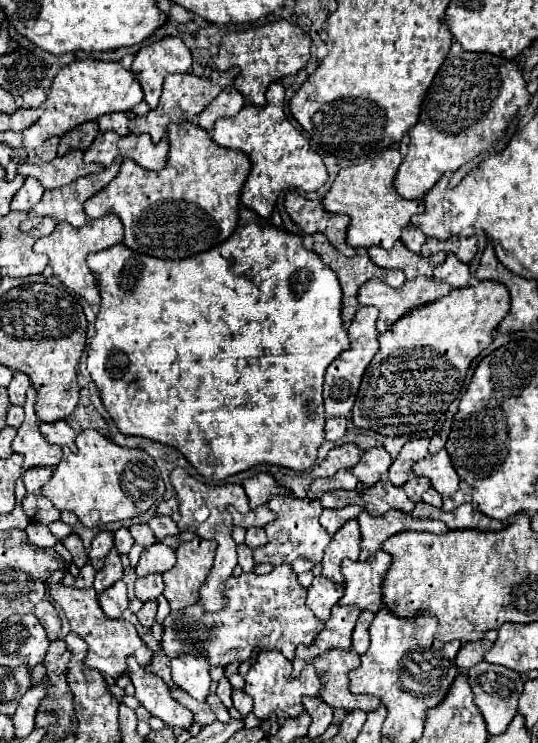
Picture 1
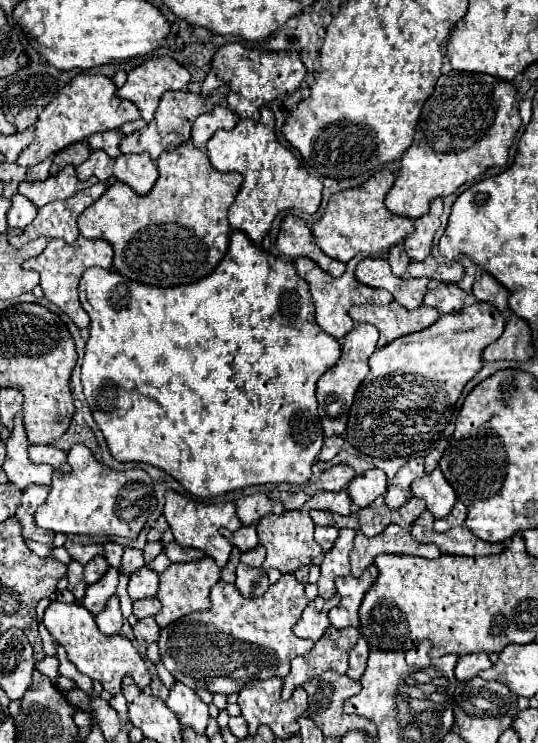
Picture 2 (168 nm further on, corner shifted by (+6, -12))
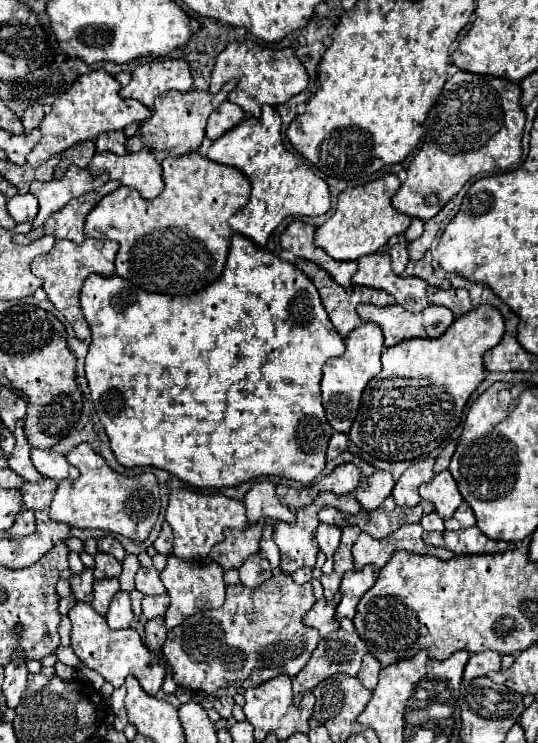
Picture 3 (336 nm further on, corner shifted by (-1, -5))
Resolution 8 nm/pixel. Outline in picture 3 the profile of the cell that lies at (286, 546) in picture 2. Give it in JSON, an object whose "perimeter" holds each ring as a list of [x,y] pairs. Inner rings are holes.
{"perimeter":[[[312,503],[298,509],[294,523],[276,523],[274,521],[274,541],[280,545],[280,569],[284,573],[294,573],[302,567],[314,567],[318,543],[316,543],[316,525],[320,505]]]}

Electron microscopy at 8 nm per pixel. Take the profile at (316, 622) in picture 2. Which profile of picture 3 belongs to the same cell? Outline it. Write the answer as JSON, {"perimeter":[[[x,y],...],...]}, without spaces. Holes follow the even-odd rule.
{"perimeter":[[[336,595],[332,601],[326,601],[326,599],[320,599],[312,605],[312,609],[304,615],[302,623],[306,627],[314,627],[320,631],[320,637],[328,637],[330,633],[336,633],[340,623],[336,621],[334,617],[334,609],[338,605],[338,599],[340,595]]]}

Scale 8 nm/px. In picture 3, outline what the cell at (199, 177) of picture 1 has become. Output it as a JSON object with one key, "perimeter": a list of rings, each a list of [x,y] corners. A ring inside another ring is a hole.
{"perimeter":[[[188,153],[182,157],[166,157],[162,161],[164,169],[164,191],[156,199],[144,199],[136,189],[120,185],[110,195],[88,213],[84,223],[86,237],[94,239],[114,239],[120,243],[116,273],[144,291],[166,293],[166,295],[190,295],[222,275],[226,255],[230,249],[232,229],[228,219],[242,209],[250,199],[248,177],[228,165],[214,163],[200,153]]]}

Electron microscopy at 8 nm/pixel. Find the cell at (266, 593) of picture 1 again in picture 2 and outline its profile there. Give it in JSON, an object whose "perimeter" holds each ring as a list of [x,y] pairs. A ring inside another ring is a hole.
{"perimeter":[[[281,576],[263,596],[247,600],[239,596],[233,584],[217,582],[211,588],[211,602],[211,610],[191,612],[165,626],[157,642],[165,668],[177,682],[193,690],[205,688],[211,694],[231,694],[255,678],[285,678],[291,660],[313,648],[311,640],[297,638],[291,630],[309,602],[303,584],[295,576]]]}

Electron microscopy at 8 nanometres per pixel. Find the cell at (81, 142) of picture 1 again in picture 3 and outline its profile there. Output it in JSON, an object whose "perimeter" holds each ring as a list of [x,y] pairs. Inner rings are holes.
{"perimeter":[[[82,141],[82,143],[78,143],[78,145],[72,145],[70,149],[66,149],[66,151],[62,153],[62,159],[60,159],[60,163],[56,165],[56,169],[54,169],[54,177],[60,179],[70,165],[86,167],[86,165],[90,163],[90,159],[94,157],[94,153],[96,153],[94,141]]]}

